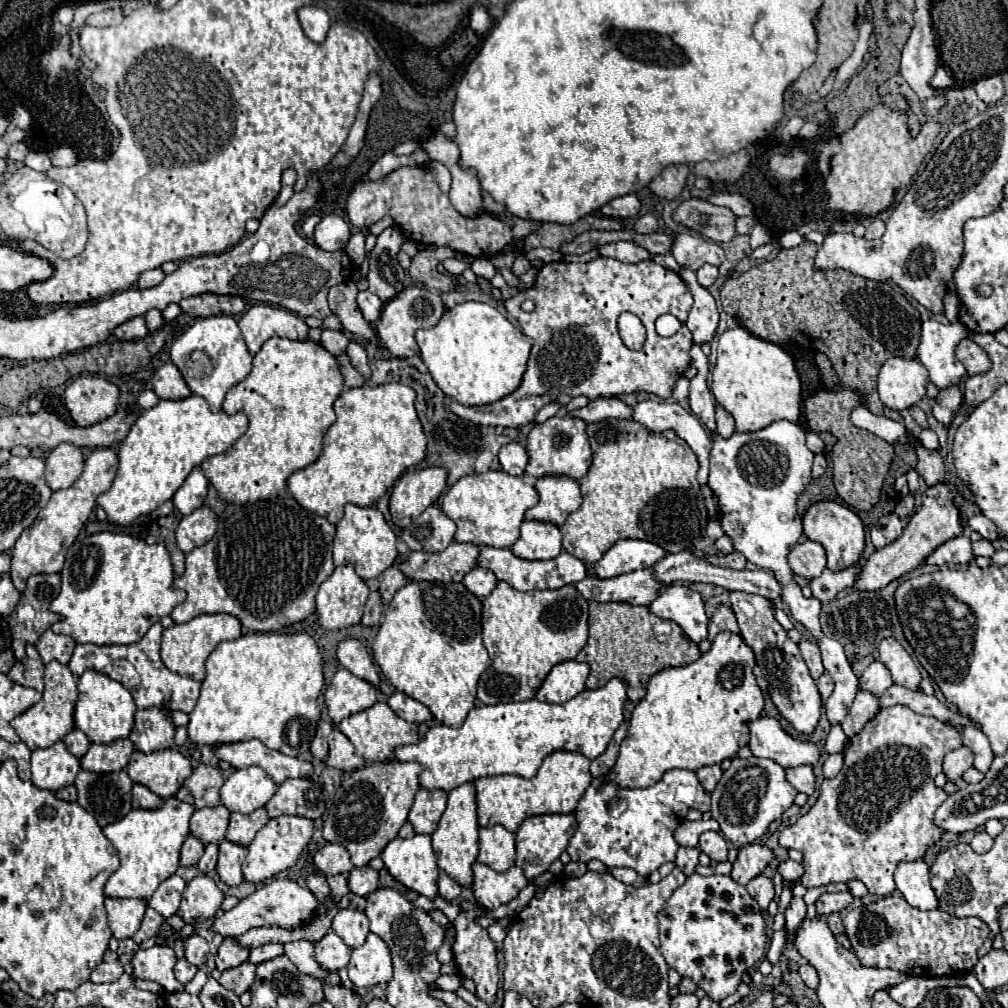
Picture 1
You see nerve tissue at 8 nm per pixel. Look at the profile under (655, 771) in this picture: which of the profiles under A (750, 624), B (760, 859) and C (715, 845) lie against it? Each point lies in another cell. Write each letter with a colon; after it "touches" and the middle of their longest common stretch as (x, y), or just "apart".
A: touches (749, 647)
B: apart
C: apart

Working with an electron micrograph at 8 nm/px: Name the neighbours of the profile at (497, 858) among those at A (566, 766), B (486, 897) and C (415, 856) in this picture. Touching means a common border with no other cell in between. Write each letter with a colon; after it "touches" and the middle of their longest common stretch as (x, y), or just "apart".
A: touches (500, 825)
B: touches (492, 868)
C: apart

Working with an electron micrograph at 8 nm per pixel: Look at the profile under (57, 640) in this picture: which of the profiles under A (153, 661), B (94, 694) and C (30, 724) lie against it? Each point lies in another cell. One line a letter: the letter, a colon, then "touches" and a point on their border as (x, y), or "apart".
A: touches (71, 655)
B: apart
C: touches (56, 661)

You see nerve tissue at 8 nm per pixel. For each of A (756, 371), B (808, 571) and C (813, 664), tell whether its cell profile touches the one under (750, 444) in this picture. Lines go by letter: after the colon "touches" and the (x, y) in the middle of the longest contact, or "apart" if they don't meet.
A: touches (767, 425)
B: touches (788, 562)
C: touches (821, 654)

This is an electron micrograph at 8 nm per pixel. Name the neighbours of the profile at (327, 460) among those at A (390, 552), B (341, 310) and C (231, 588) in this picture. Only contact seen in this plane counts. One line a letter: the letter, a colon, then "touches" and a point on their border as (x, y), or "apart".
A: touches (356, 505)
B: apart
C: touches (307, 509)

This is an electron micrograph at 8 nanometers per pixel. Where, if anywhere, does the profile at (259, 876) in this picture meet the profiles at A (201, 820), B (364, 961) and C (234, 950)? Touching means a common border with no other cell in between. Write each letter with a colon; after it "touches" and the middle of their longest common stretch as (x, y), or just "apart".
A: apart
B: apart
C: apart

